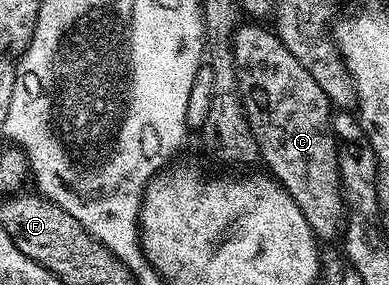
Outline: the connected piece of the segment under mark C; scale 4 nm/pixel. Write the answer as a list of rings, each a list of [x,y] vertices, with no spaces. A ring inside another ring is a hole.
[[[243,22],[236,28],[233,37],[233,49],[235,52],[235,73],[239,79],[239,93],[243,99],[243,109],[247,115],[249,126],[253,130],[253,134],[257,138],[257,146],[262,163],[267,163],[267,168],[272,177],[278,180],[280,185],[291,195],[293,202],[297,202],[297,206],[301,210],[301,214],[305,214],[305,222],[309,222],[311,231],[316,237],[340,235],[341,229],[345,224],[345,209],[343,206],[343,192],[339,189],[339,146],[334,134],[331,133],[331,114],[333,106],[320,85],[313,79],[313,74],[305,69],[305,66],[298,62],[297,58],[293,57],[287,47],[281,42],[281,38],[270,27],[262,28],[262,23],[259,22]]]

